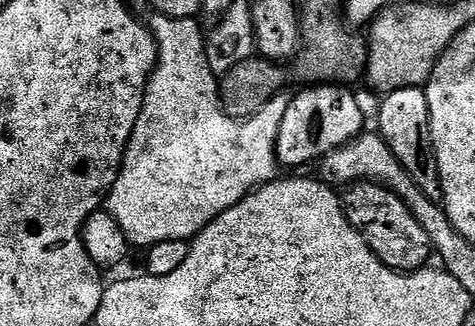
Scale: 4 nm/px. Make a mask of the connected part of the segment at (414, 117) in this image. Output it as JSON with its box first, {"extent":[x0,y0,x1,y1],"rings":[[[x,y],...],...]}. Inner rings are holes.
{"extent":[377,86,442,200],"rings":[[[421,86],[400,88],[396,92],[385,95],[378,106],[377,133],[392,148],[396,160],[412,176],[416,188],[424,192],[424,196],[438,200],[442,197],[442,181],[434,155],[434,145],[430,135],[430,113],[428,112],[428,96]]]}

